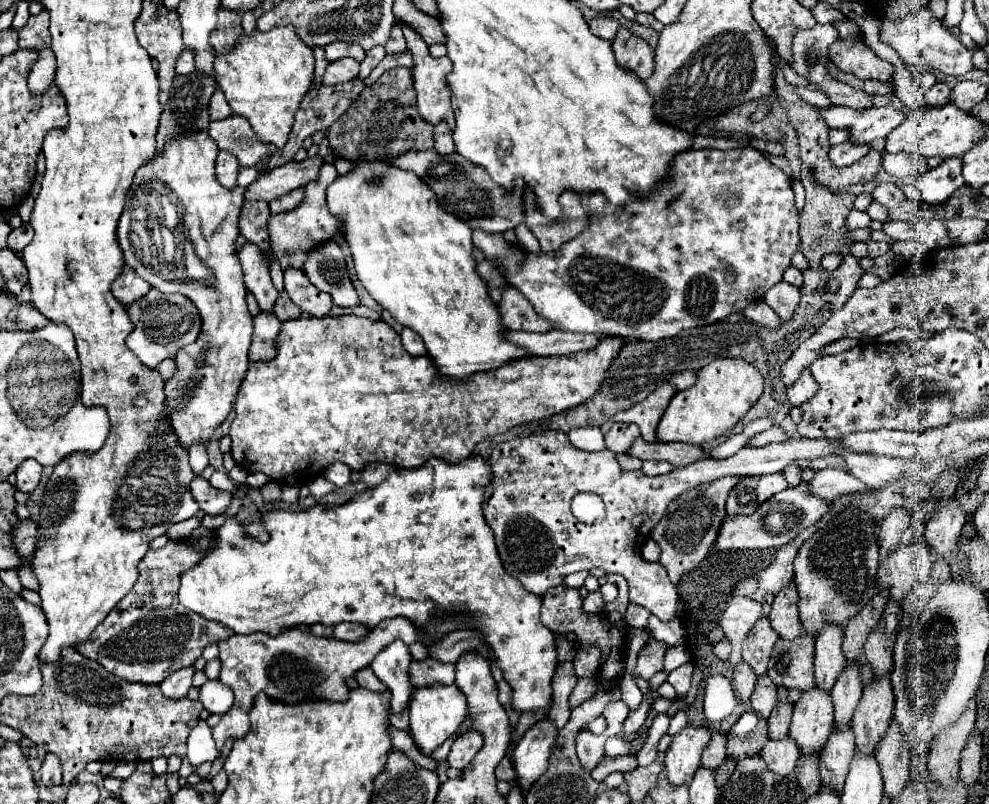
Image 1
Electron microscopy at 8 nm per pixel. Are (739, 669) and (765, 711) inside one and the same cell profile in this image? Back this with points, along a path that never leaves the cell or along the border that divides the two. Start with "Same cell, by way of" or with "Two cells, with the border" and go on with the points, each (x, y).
Two cells, with the border (748, 705), (751, 702), (751, 697), (756, 687), (757, 677)

